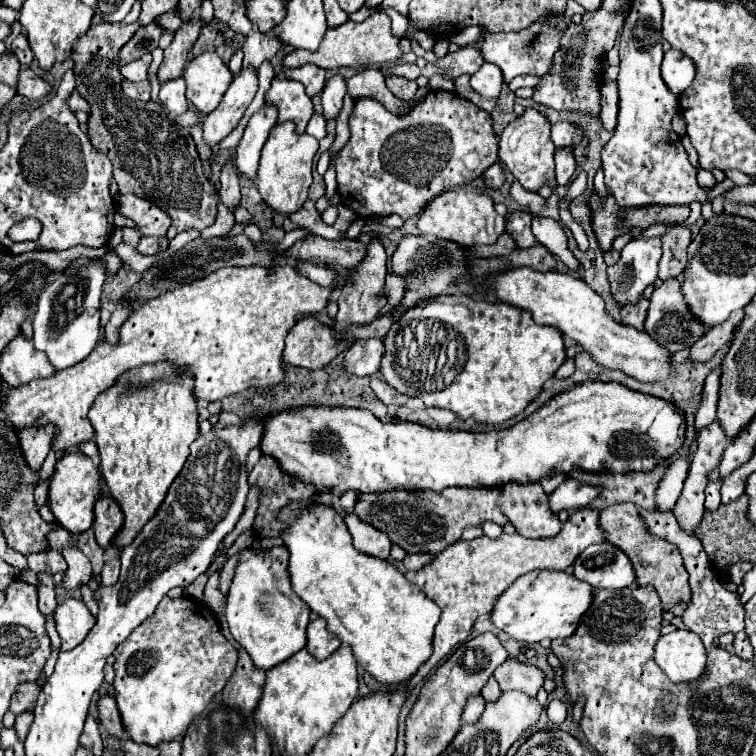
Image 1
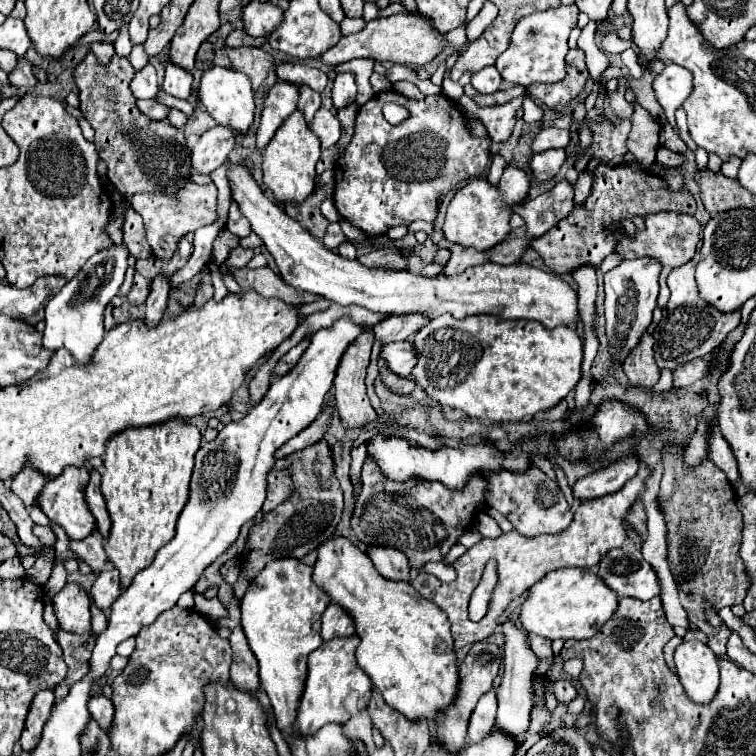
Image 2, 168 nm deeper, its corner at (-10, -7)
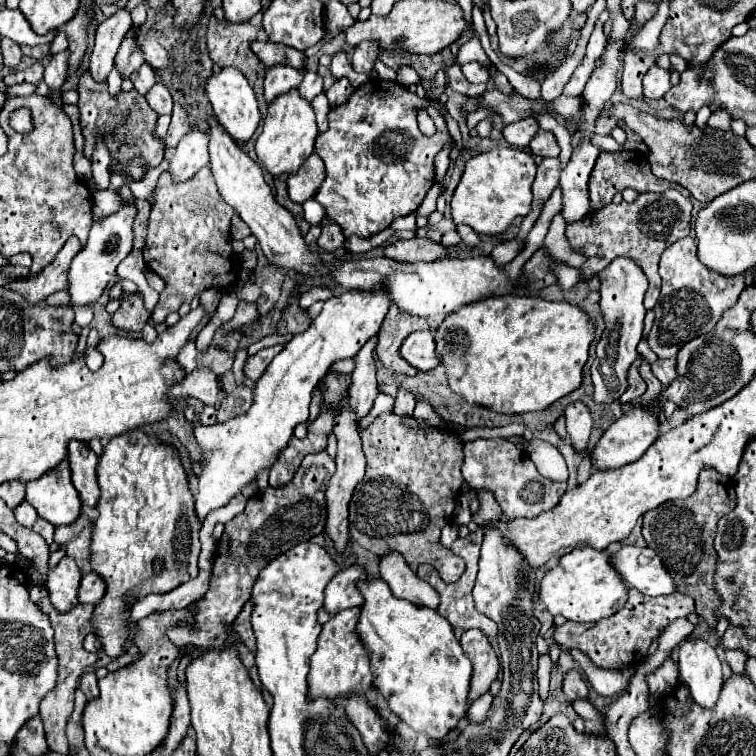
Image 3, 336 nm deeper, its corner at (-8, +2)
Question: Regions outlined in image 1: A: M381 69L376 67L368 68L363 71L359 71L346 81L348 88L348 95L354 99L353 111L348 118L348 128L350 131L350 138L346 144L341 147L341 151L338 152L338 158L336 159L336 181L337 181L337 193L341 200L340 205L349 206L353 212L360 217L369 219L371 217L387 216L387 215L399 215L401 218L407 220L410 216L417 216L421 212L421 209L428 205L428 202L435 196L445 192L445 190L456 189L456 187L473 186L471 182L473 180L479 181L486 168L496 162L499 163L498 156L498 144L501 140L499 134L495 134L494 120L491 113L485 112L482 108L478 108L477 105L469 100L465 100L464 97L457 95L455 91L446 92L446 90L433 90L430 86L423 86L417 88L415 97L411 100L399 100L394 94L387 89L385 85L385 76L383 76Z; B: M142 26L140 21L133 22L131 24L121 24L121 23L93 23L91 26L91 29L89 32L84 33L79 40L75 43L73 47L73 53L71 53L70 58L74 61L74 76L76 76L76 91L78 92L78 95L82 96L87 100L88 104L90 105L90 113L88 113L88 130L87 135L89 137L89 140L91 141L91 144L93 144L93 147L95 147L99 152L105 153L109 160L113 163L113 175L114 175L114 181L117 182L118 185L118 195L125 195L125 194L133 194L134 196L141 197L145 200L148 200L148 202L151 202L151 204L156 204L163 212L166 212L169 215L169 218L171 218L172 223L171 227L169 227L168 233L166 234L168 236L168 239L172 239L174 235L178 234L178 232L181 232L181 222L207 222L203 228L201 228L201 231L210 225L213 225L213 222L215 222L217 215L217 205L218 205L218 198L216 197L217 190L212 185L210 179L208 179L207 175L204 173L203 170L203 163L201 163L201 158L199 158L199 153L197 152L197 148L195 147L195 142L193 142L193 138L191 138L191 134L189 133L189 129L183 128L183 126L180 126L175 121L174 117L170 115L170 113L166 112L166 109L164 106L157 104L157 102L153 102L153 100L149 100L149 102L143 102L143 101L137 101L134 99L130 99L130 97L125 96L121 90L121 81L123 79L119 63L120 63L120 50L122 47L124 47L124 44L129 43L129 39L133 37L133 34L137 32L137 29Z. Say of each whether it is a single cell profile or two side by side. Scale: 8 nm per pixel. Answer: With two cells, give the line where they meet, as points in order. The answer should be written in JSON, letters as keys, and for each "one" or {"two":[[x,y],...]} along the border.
{"A":{"two":[[431,89],[403,116],[389,111],[371,97],[358,97],[354,100]]},"B":"one"}

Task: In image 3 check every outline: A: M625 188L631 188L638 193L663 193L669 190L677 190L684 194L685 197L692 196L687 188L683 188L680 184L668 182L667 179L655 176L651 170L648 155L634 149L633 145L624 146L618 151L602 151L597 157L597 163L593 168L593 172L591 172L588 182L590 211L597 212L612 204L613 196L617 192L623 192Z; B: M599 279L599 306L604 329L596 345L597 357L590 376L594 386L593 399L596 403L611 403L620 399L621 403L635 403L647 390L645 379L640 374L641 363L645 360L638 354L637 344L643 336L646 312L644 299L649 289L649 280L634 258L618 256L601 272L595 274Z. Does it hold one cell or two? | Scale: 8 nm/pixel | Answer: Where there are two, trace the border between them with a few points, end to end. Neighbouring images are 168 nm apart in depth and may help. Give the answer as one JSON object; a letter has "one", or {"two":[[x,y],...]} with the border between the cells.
{"A":"one","B":{"two":[[638,354],[626,371],[627,384],[620,398]]}}

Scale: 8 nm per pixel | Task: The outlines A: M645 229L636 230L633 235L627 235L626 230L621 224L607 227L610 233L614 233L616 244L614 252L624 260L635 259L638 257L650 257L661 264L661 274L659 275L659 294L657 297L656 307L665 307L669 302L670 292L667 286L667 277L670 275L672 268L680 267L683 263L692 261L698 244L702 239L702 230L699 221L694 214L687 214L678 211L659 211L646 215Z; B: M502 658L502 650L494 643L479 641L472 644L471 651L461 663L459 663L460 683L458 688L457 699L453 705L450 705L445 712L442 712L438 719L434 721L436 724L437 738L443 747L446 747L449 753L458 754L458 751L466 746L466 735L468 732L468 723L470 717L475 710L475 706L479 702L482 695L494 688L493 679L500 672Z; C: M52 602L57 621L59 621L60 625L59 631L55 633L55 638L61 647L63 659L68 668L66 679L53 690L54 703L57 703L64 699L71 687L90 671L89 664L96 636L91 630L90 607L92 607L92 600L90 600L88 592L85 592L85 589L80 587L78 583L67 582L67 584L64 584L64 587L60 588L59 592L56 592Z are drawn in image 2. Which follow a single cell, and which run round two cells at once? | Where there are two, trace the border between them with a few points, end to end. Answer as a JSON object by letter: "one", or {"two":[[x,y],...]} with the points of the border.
{"A":"one","B":"one","C":{"two":[[60,629],[63,628],[70,632],[79,633],[90,630]]}}

